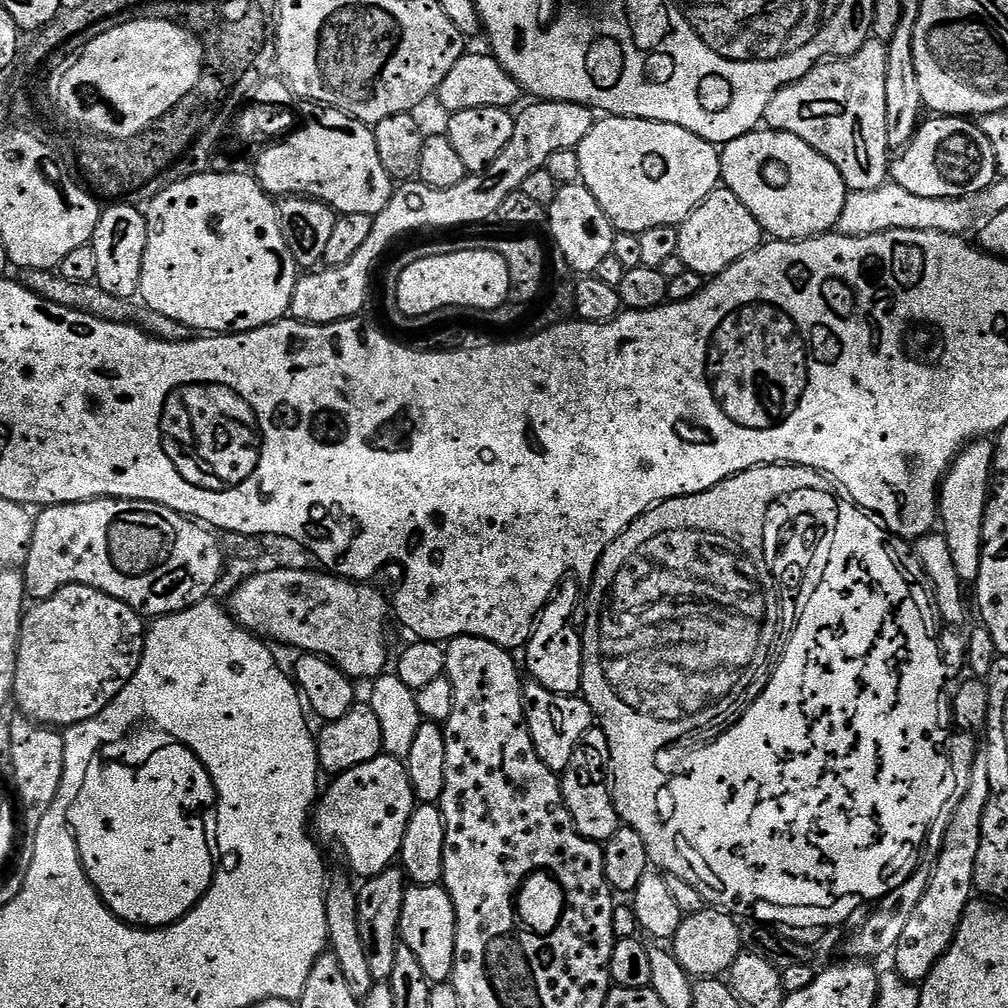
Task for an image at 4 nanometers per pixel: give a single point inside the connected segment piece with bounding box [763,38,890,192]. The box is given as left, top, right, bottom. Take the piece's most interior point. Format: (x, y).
(839, 109)

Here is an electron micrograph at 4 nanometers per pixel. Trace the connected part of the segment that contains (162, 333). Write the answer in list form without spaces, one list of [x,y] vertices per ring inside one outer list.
[[[33,268],[19,269],[18,279],[22,286],[26,286],[34,294],[38,294],[44,300],[54,302],[58,306],[66,306],[69,310],[78,310],[82,314],[90,314],[99,320],[109,320],[119,324],[135,322],[145,332],[149,332],[151,336],[159,336],[161,340],[178,342],[179,340],[193,339],[193,329],[186,327],[182,322],[174,322],[174,318],[166,318],[147,306],[135,308],[135,303],[132,300],[114,298],[110,294],[106,294],[106,290],[102,290],[99,284],[95,282],[90,284],[70,282],[70,278],[61,276],[59,271],[49,270],[43,272]]]

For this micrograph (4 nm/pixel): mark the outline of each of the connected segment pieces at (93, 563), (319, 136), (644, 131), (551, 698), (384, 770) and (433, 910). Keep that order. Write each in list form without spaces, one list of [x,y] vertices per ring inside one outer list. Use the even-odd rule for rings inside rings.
[[[105,498],[51,504],[43,509],[35,517],[33,540],[22,571],[29,601],[48,600],[67,584],[81,584],[102,594],[110,594],[110,598],[118,598],[118,602],[126,602],[126,606],[140,613],[141,617],[155,618],[205,603],[224,572],[224,564],[226,557],[220,549],[217,533],[206,533],[192,518],[154,502]]]
[[[323,106],[315,109],[316,117],[313,120],[308,120],[304,124],[304,128],[300,128],[293,134],[289,140],[287,138],[281,139],[281,144],[276,144],[273,148],[271,146],[265,147],[265,152],[261,154],[260,161],[256,164],[254,175],[260,181],[264,191],[271,194],[276,198],[283,198],[285,196],[306,196],[310,200],[321,200],[323,204],[328,205],[333,212],[349,216],[350,214],[366,214],[367,216],[374,217],[382,210],[386,210],[386,202],[390,202],[394,191],[394,182],[386,174],[386,170],[382,166],[382,158],[378,158],[378,146],[374,142],[374,134],[369,125],[364,124],[361,120],[355,120],[353,116],[347,116],[345,112],[339,112],[337,108],[326,108]]]
[[[605,115],[593,123],[590,134],[586,134],[586,138],[582,138],[582,142],[574,151],[578,154],[582,183],[588,187],[590,194],[594,194],[598,206],[602,206],[606,218],[610,218],[612,227],[616,232],[634,232],[639,234],[650,230],[654,226],[670,226],[671,224],[679,226],[683,224],[684,219],[721,183],[720,152],[718,151],[717,145],[710,143],[709,140],[698,138],[698,134],[694,134],[690,130],[682,130],[682,126],[674,126],[673,124],[658,122],[657,120],[639,120],[633,116]]]
[[[535,682],[525,683],[523,690],[524,717],[528,723],[530,738],[534,742],[534,750],[538,750],[538,758],[546,762],[550,771],[563,774],[566,766],[570,766],[570,758],[574,758],[574,750],[582,734],[586,734],[586,730],[593,727],[592,707],[579,695],[563,696],[546,690]]]
[[[387,754],[378,755],[370,762],[362,762],[362,766],[354,766],[354,770],[346,770],[331,783],[328,793],[325,796],[323,793],[322,799],[314,808],[315,835],[325,845],[337,844],[341,854],[348,859],[349,866],[360,875],[360,878],[377,876],[393,867],[402,850],[402,838],[406,834],[406,826],[418,803],[410,786],[410,778],[403,759]]]
[[[417,884],[405,891],[399,939],[410,950],[414,950],[414,958],[418,958],[418,962],[422,962],[422,970],[429,982],[443,984],[451,981],[454,954],[456,953],[456,915],[454,914],[454,902],[443,886],[440,884]]]

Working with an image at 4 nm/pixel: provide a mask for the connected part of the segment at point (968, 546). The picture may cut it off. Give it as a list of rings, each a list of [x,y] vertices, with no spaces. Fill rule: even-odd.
[[[981,438],[966,444],[956,456],[955,462],[948,467],[948,473],[940,481],[938,493],[938,520],[942,525],[942,535],[950,546],[950,558],[954,558],[954,570],[965,585],[975,585],[982,566],[982,550],[984,549],[984,515],[988,509],[990,485],[994,480],[996,462],[996,445],[991,439]]]

